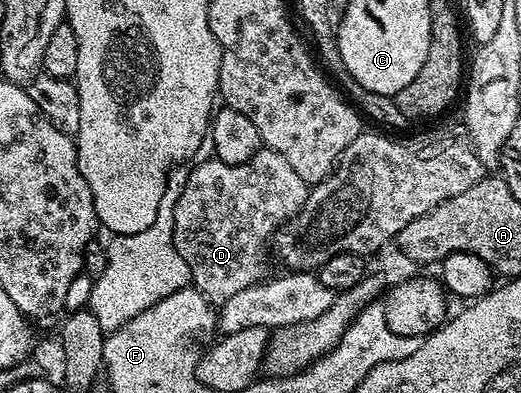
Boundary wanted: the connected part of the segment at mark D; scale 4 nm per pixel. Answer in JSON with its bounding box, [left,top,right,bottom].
[174,149,308,305]

